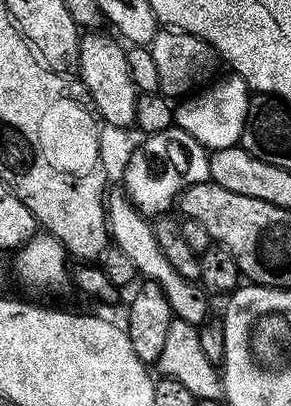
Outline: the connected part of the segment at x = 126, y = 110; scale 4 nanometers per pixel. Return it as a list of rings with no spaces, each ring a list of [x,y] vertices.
[[[88,32],[81,37],[78,48],[78,64],[80,65],[78,80],[86,88],[89,103],[94,107],[95,113],[107,125],[128,128],[136,120],[138,93],[134,80],[130,76],[128,50],[111,33],[108,33],[109,35],[100,33],[104,32]]]

